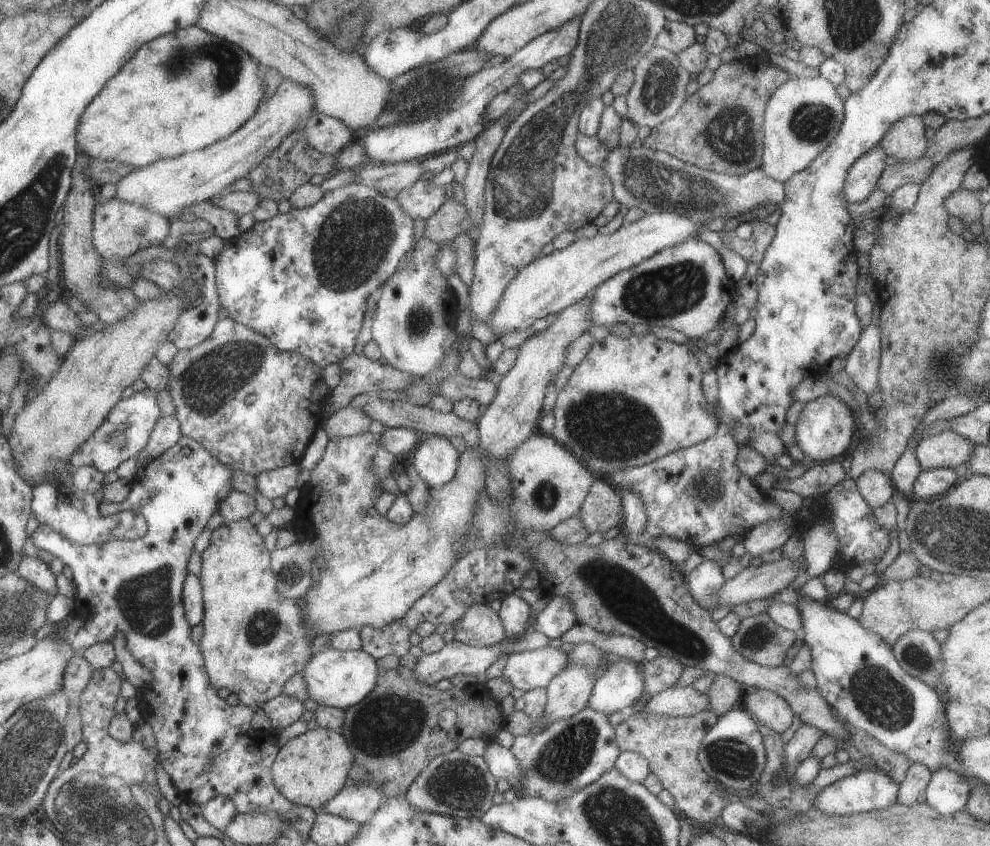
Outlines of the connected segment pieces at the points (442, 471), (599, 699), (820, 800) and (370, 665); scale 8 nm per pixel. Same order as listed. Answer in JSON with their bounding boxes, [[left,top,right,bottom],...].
[[412,433,458,488],[587,657,643,716],[813,768,898,816],[300,648,378,710]]

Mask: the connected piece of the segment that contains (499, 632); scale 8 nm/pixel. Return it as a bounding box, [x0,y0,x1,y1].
[453,604,506,648]

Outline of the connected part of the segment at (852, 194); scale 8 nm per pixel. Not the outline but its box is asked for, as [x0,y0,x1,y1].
[843,144,886,204]

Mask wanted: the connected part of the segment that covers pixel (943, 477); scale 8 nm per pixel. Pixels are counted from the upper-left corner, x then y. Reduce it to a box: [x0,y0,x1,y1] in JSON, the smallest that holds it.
[912,468,958,499]

